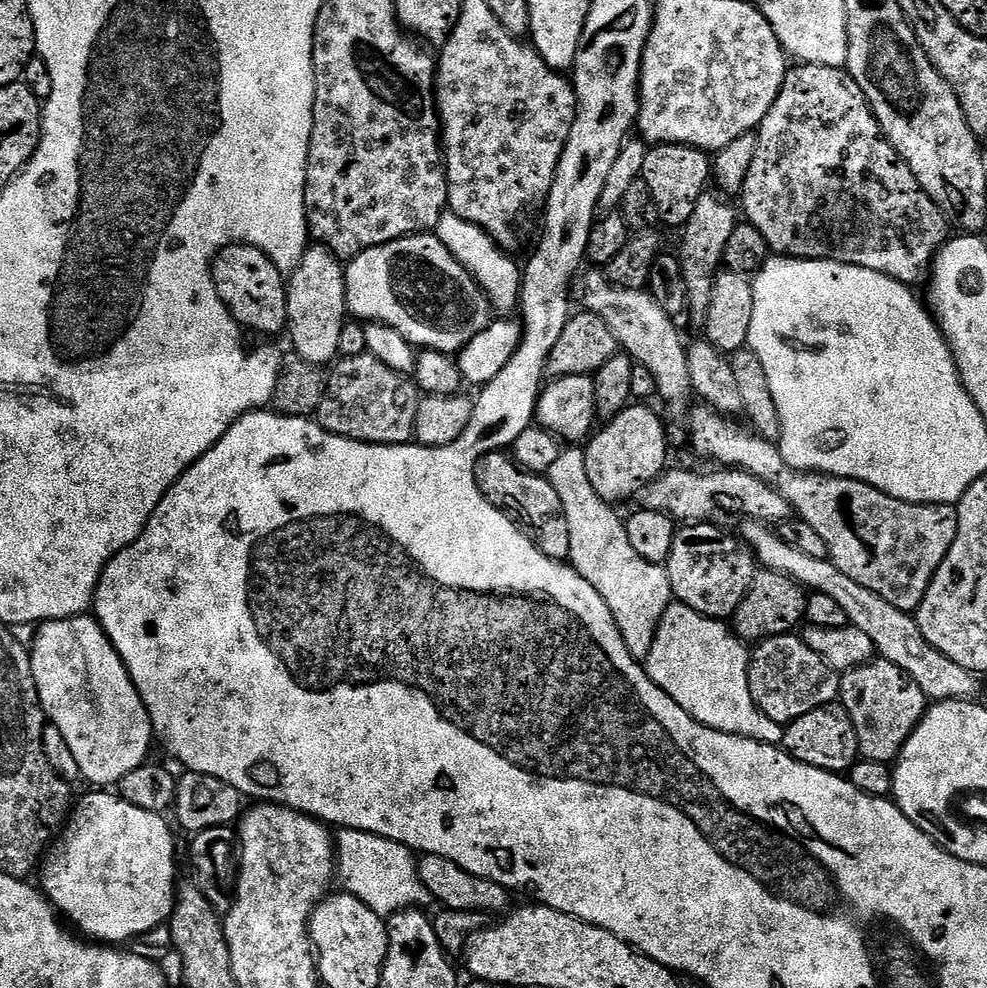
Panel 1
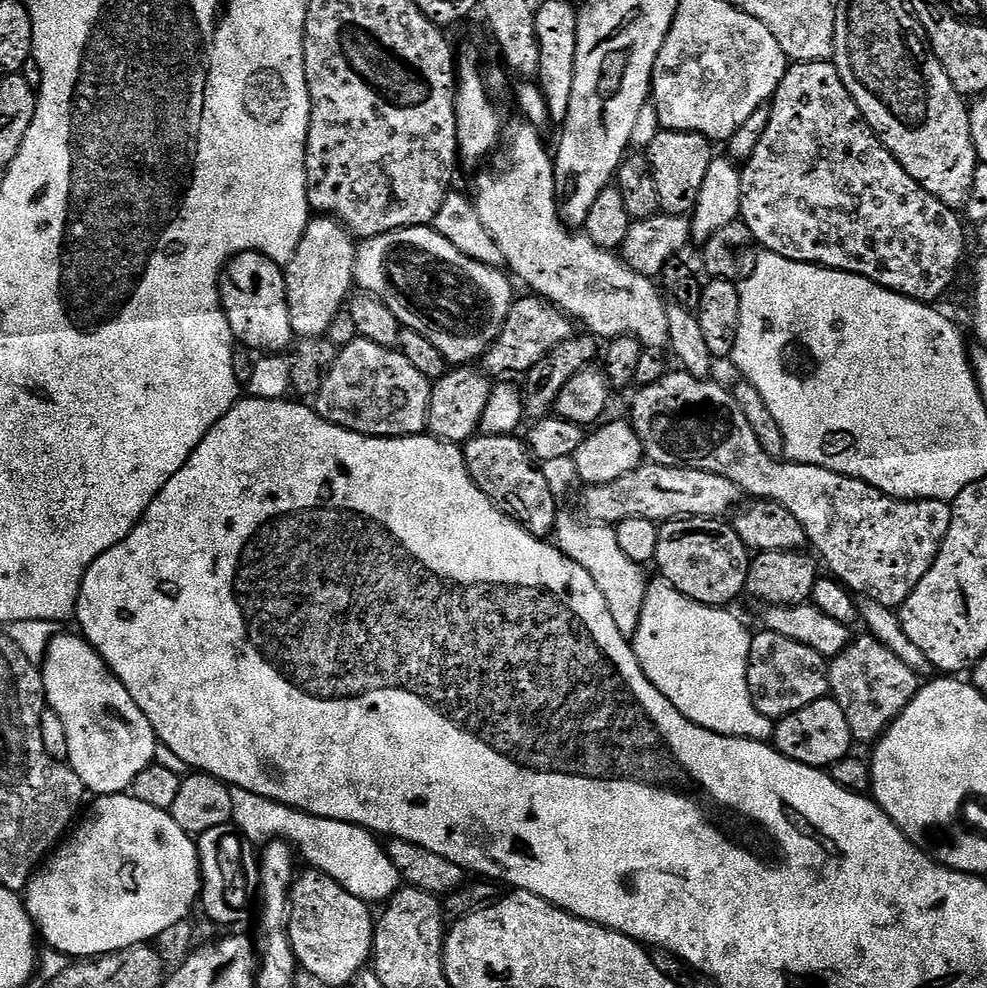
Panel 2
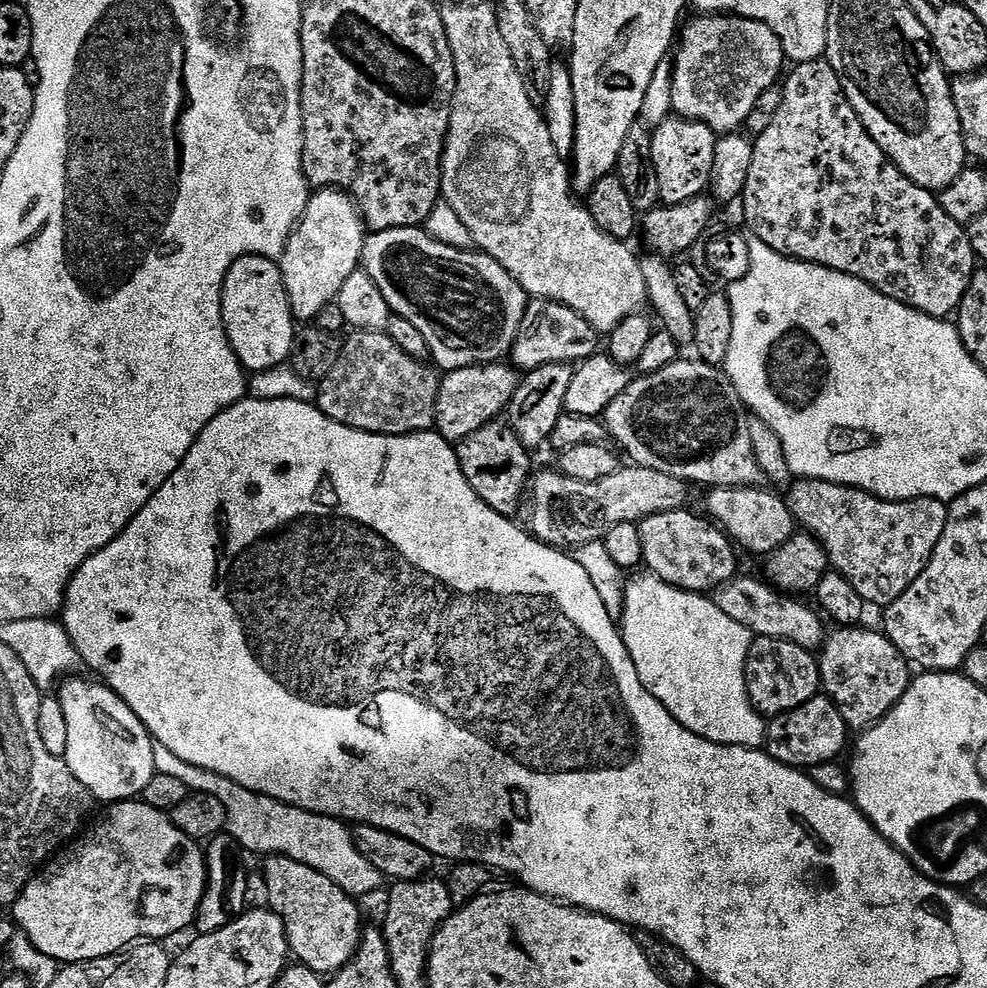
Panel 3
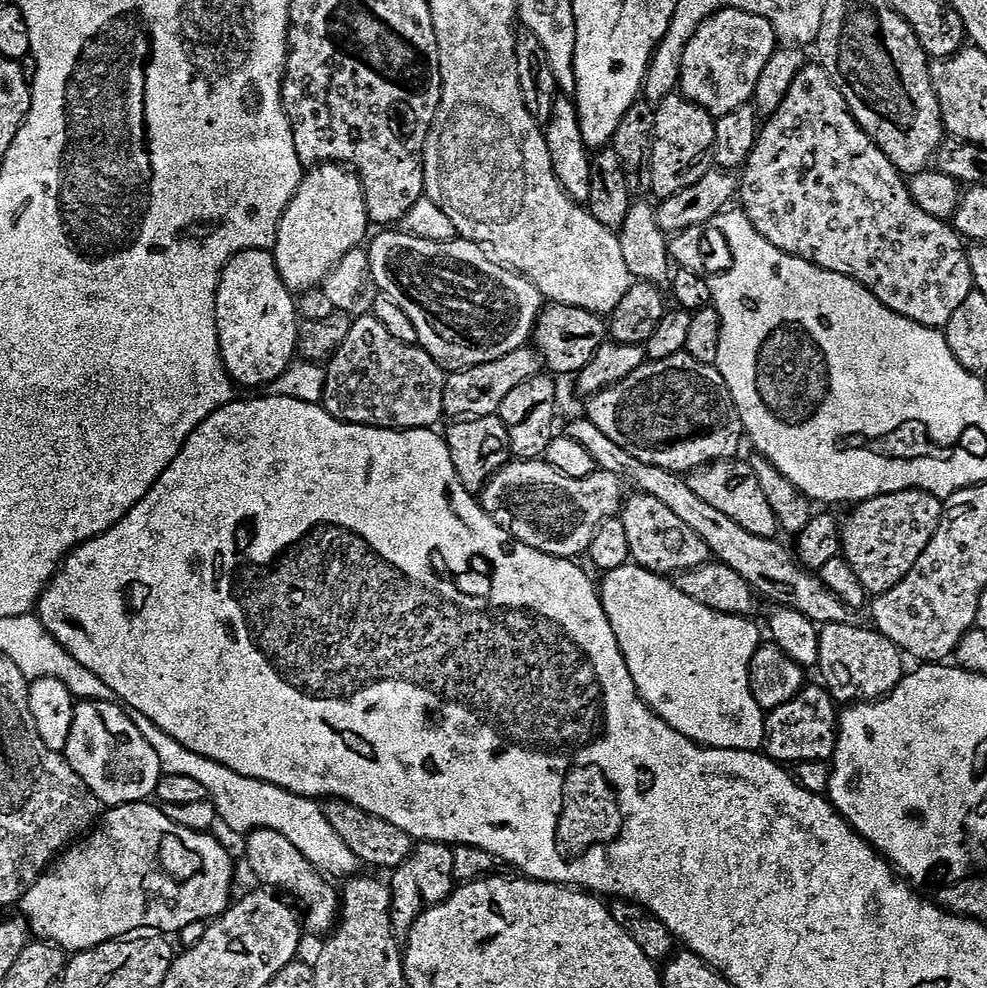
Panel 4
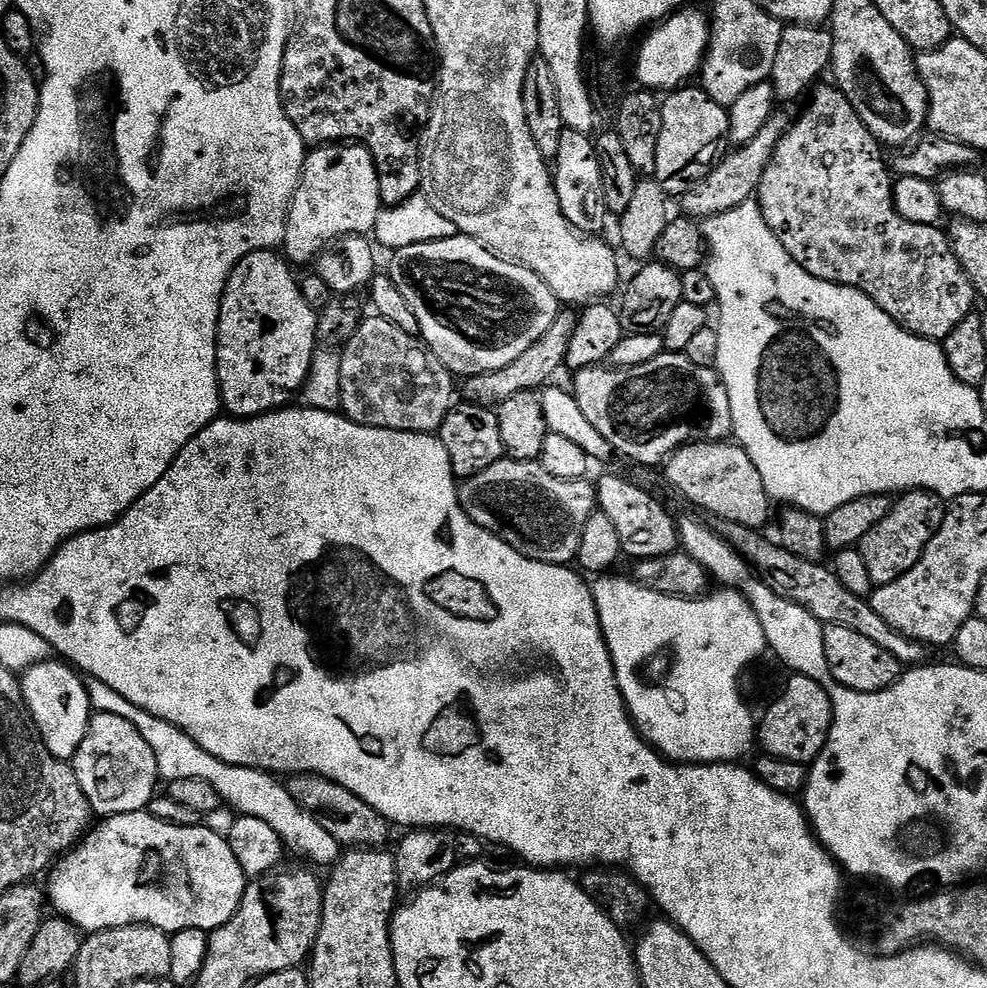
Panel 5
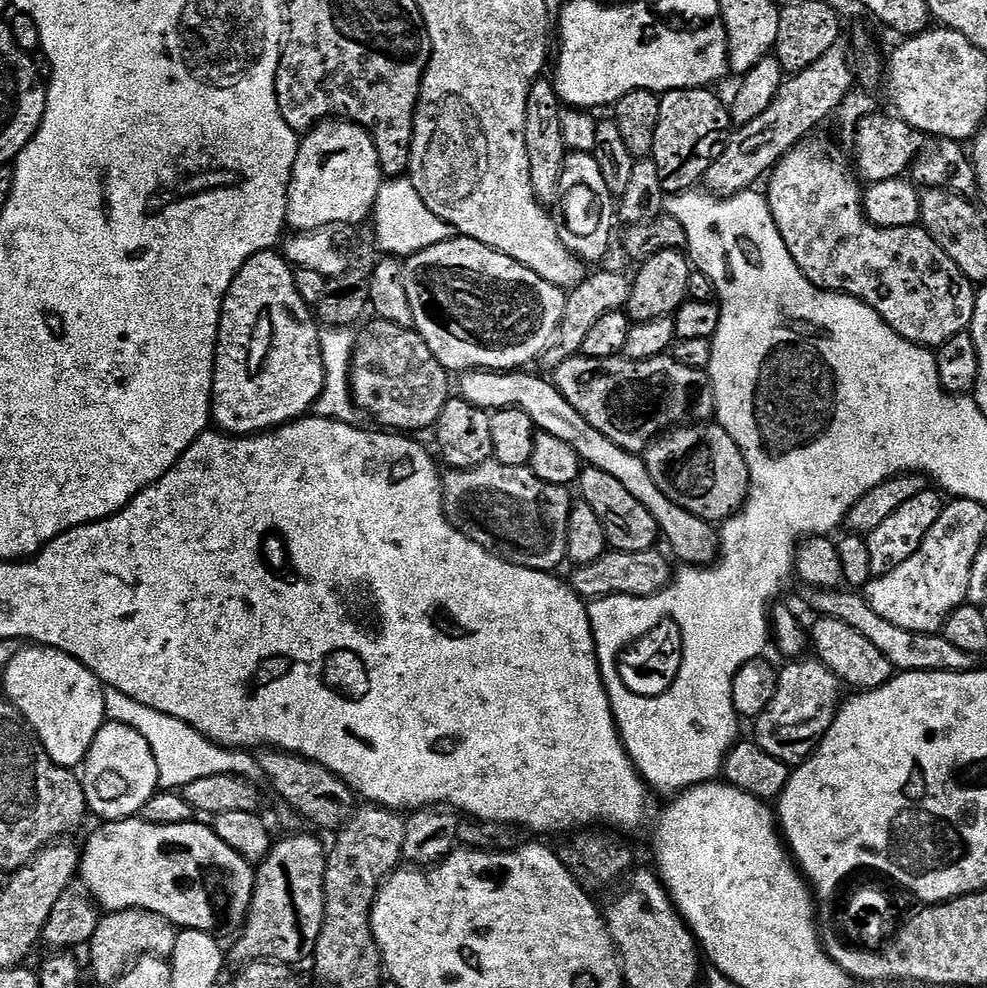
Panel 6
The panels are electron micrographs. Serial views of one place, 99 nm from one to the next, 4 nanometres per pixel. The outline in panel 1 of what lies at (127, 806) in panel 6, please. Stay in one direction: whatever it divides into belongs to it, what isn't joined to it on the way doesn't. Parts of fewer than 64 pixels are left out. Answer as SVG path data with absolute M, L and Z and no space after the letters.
M92 614L71 616L70 618L62 618L61 620L46 620L36 628L36 638L30 645L30 651L32 654L32 669L34 670L34 678L38 686L40 705L44 707L44 715L51 721L54 727L62 730L62 738L66 738L66 742L70 745L70 750L74 753L74 758L78 761L81 777L85 781L88 779L92 783L92 786L119 785L123 776L130 774L130 770L142 766L149 759L148 747L151 746L152 740L154 744L154 733L152 730L152 719L148 716L146 706L142 702L142 698L138 694L138 690L134 686L134 682L130 678L126 666L122 662L118 650L114 650L110 638L104 633L104 627L100 625L100 621Z

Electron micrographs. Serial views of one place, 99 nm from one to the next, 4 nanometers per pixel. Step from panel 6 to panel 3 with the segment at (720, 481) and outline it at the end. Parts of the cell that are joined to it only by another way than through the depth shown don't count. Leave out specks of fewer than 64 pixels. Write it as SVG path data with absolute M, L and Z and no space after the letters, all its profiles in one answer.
M722 486L707 493L709 495L707 515L719 524L743 551L745 548L760 558L778 550L782 542L790 542L790 538L798 531L796 519L792 517L787 499L781 493L779 496L778 493L771 492L776 491L771 487L768 487L769 489L764 487Z

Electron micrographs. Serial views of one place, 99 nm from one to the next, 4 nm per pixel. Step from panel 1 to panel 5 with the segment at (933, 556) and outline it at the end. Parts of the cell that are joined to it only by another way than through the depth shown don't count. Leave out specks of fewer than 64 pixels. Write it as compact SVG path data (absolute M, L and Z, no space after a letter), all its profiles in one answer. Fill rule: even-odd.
M665 351L658 358L646 362L646 366L633 368L581 368L573 376L576 377L572 380L570 391L590 426L594 426L602 434L613 453L621 452L636 464L660 466L684 444L697 444L707 440L727 441L732 436L730 396L726 394L726 386L720 381L720 373L715 368L694 366L694 362L690 362L690 358L681 353ZM913 490L903 493L893 503L890 514L886 514L886 518L882 518L882 522L878 522L878 526L874 526L858 545L862 558L866 558L873 585L894 582L920 561L930 538L934 538L942 526L945 511L945 501L932 492Z

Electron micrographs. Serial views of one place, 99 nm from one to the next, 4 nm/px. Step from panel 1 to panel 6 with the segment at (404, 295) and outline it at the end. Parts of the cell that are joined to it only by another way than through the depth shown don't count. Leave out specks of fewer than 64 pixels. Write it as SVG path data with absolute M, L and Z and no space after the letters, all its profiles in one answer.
M457 235L403 261L406 298L414 310L414 328L430 346L434 358L452 374L463 374L471 369L520 370L531 362L539 361L548 345L553 343L556 331L564 317L565 289L555 288L538 278L534 270L514 262L490 246Z

